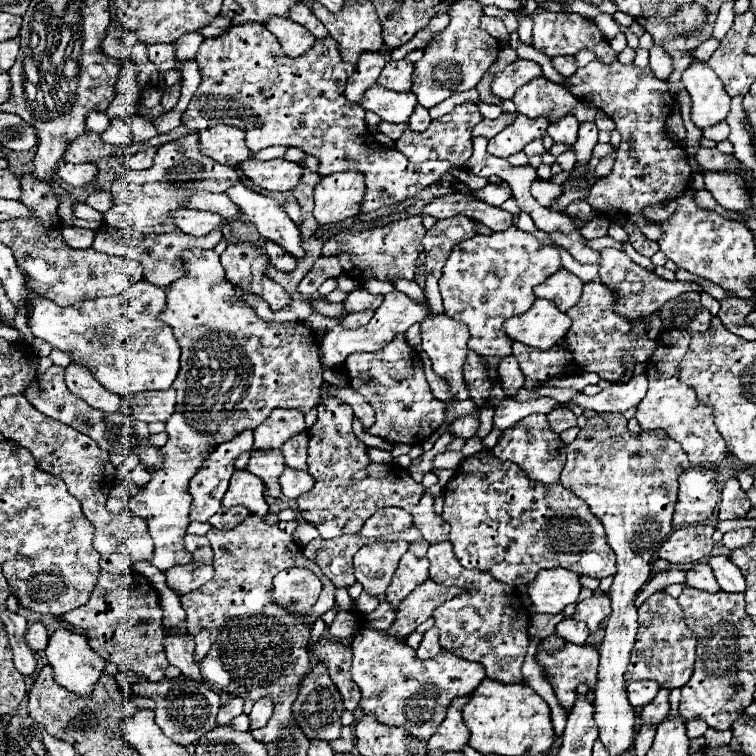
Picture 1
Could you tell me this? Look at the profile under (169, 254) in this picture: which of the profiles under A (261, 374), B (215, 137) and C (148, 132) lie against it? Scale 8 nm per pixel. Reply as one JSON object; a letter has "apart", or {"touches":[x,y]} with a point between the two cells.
{"A":{"touches":[181,262]},"B":"apart","C":"apart"}

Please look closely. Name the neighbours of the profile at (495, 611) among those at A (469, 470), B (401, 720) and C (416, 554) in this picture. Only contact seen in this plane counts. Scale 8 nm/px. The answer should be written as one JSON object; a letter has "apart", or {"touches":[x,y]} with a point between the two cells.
{"A":{"touches":[476,568]},"B":{"touches":[466,659]},"C":{"touches":[428,561]}}

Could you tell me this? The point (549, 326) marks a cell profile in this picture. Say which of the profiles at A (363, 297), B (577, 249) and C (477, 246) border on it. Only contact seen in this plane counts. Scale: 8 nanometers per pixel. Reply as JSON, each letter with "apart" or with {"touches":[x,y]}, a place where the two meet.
{"A":"apart","B":"apart","C":{"touches":[514,316]}}

